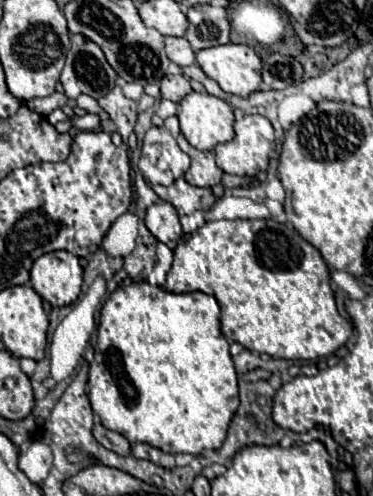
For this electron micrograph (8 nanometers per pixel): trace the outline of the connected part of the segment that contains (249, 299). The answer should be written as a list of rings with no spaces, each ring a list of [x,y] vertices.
[[[213,220],[207,222],[203,226],[203,232],[193,232],[191,236],[185,236],[185,240],[181,240],[175,248],[175,260],[173,260],[173,268],[167,274],[167,282],[165,288],[169,292],[205,292],[217,298],[219,306],[221,306],[221,330],[223,336],[229,342],[239,342],[243,344],[247,350],[251,352],[259,352],[259,354],[269,354],[273,358],[285,358],[285,360],[315,360],[321,356],[329,356],[333,354],[337,348],[341,348],[353,334],[353,326],[337,312],[337,304],[335,304],[335,292],[331,290],[331,276],[329,276],[329,266],[325,264],[323,256],[319,254],[317,248],[313,248],[307,240],[301,238],[301,234],[291,228],[289,224],[279,224],[275,220]]]

